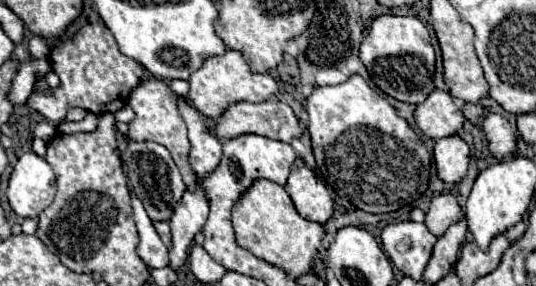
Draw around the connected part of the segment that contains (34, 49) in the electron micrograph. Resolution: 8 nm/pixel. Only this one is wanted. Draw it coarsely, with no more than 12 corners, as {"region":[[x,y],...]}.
{"region":[[41,37],[29,39],[29,55],[47,59],[47,43]]}

